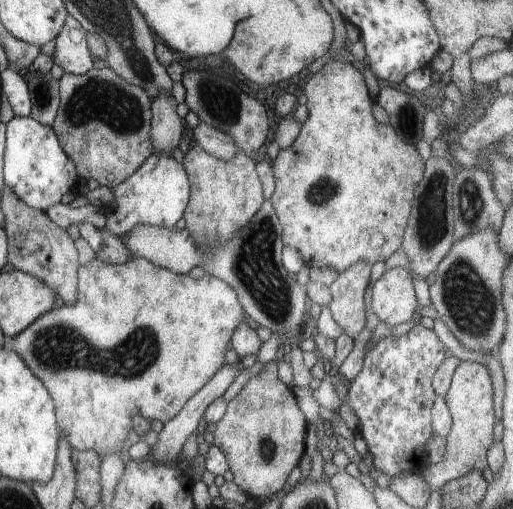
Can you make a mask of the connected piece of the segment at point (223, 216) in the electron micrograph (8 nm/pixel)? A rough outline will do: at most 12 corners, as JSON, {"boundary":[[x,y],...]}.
{"boundary":[[196,143],[181,164],[183,218],[200,250],[225,244],[264,201],[254,161]]}

